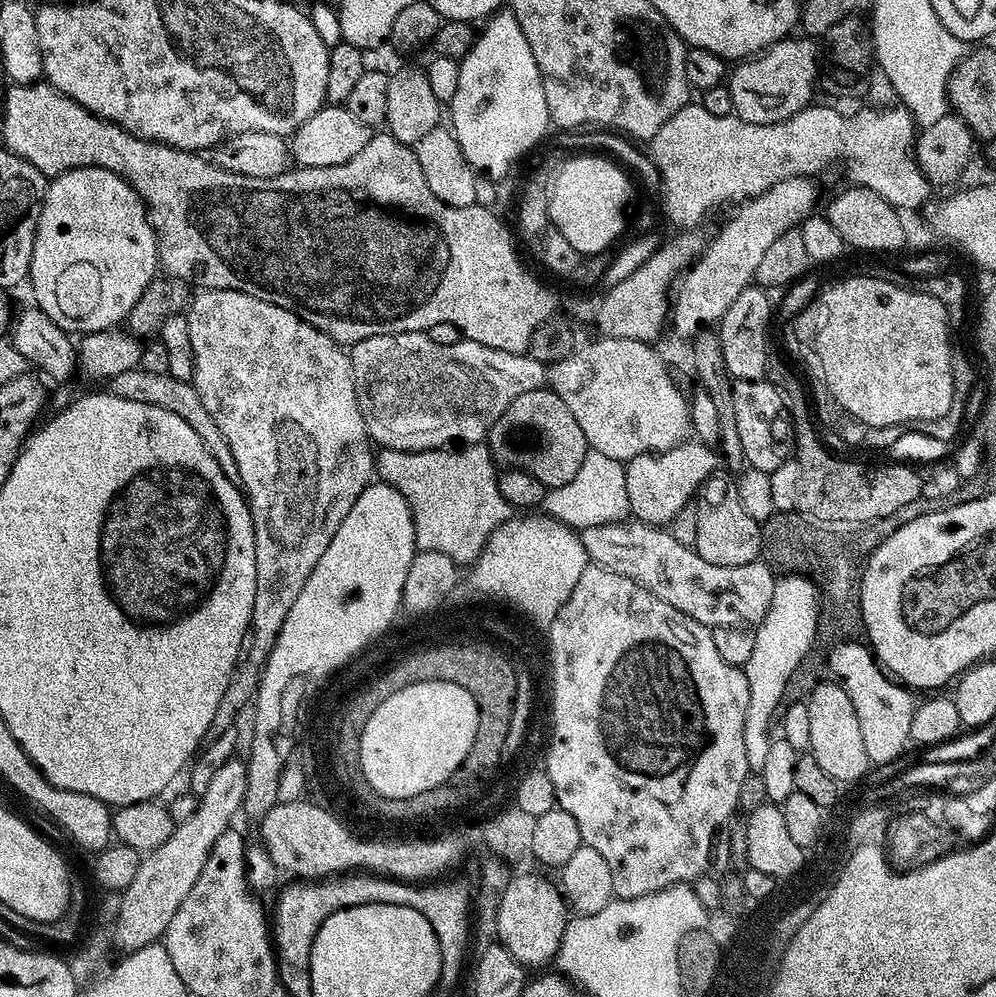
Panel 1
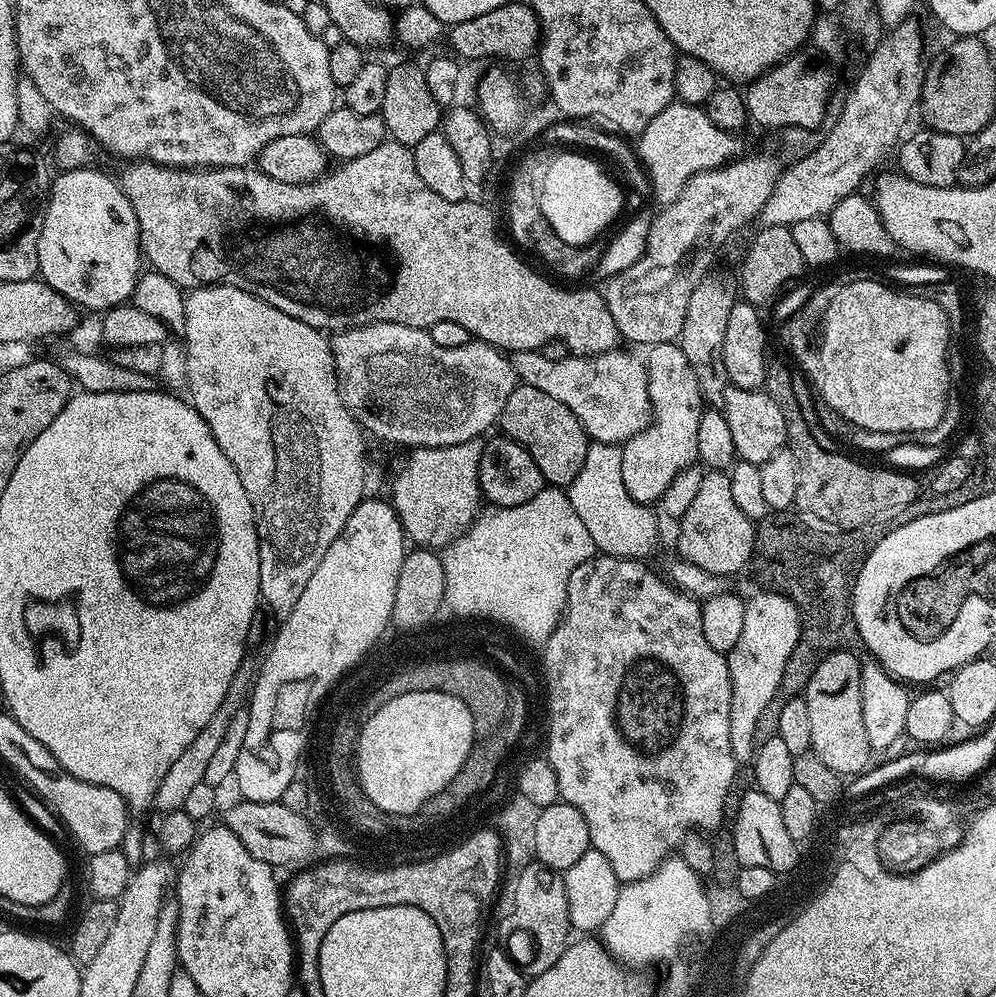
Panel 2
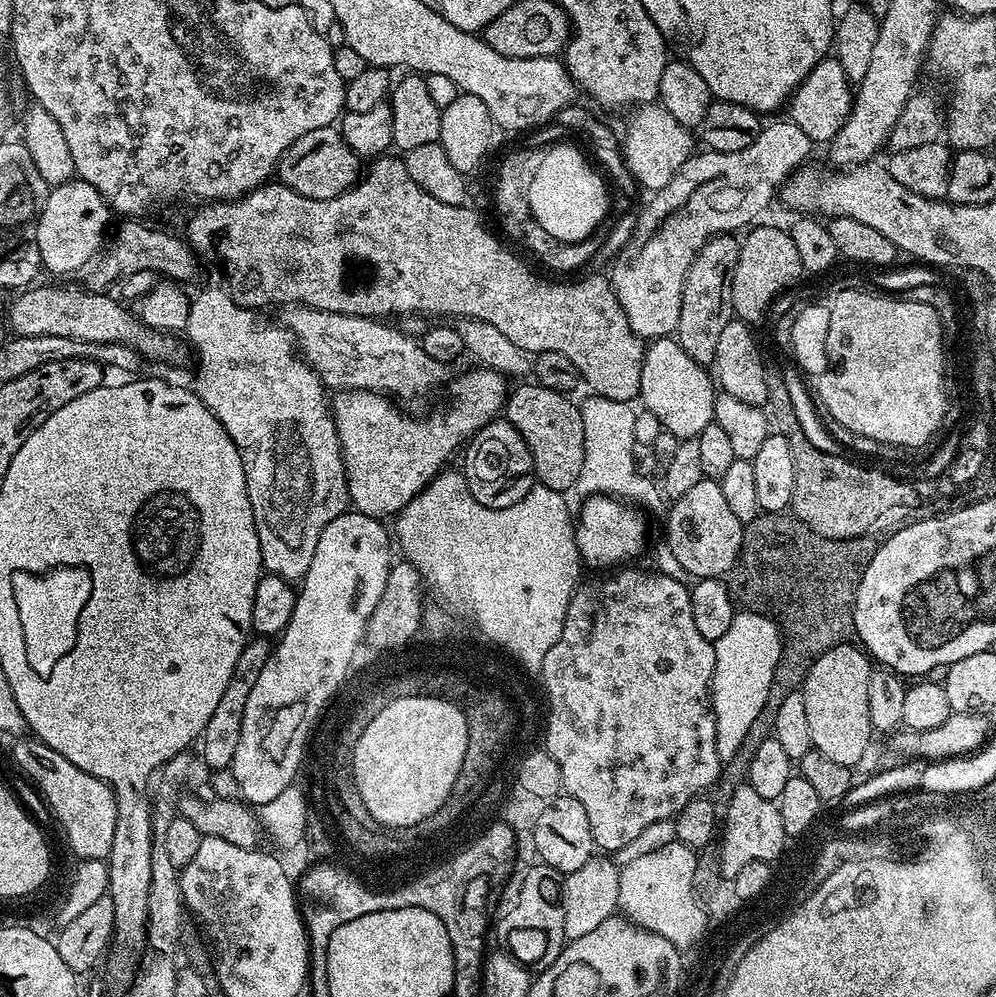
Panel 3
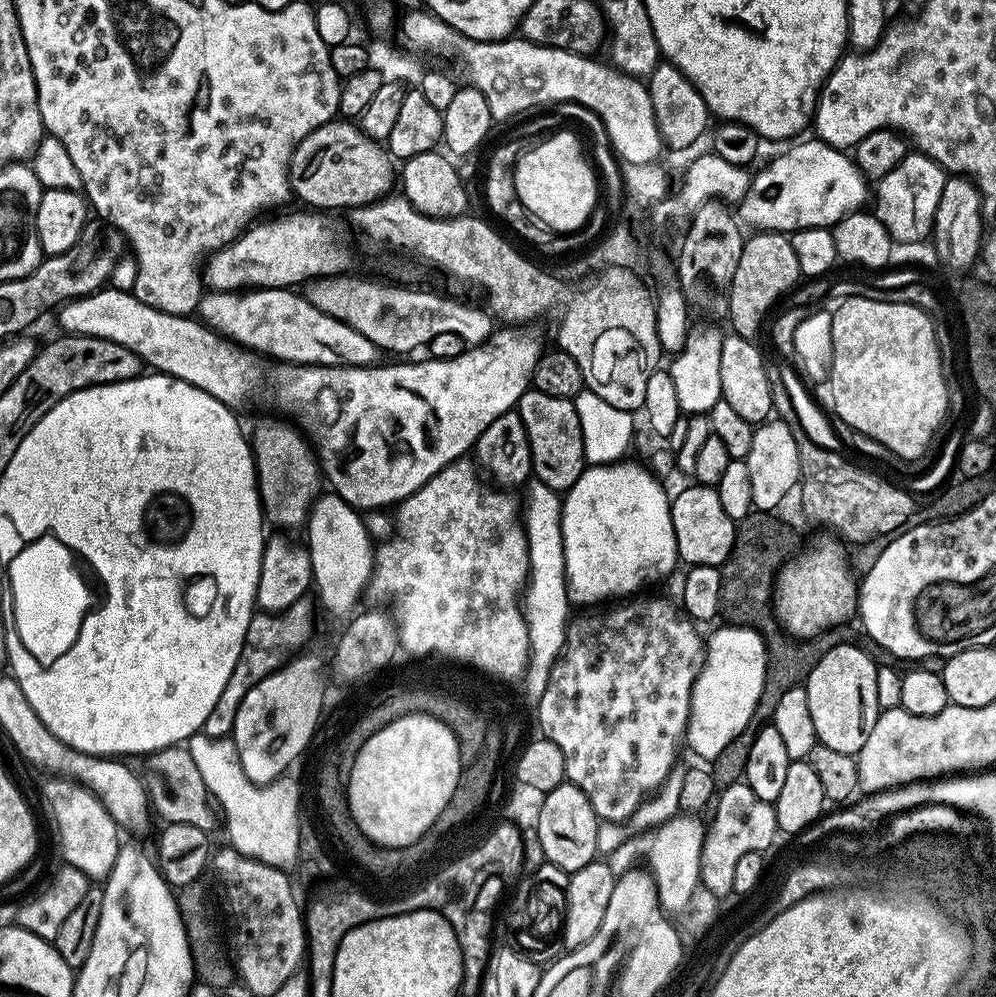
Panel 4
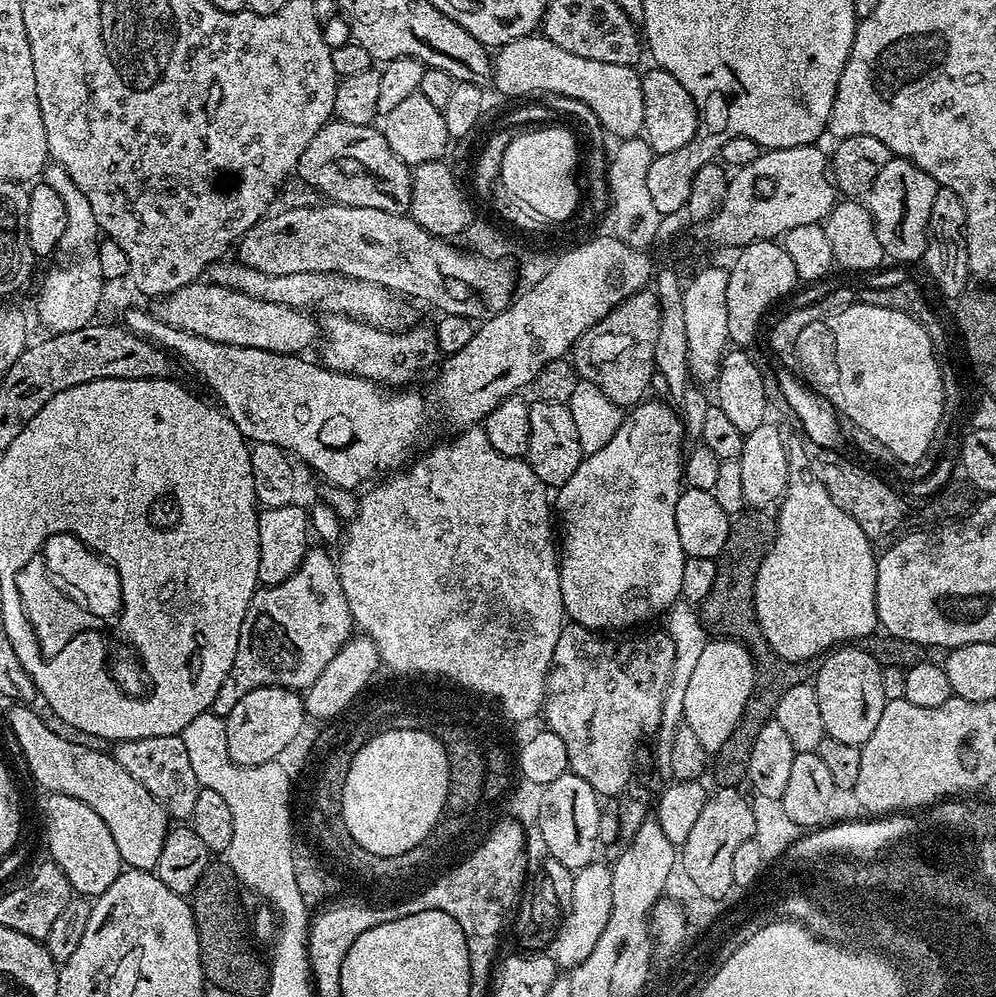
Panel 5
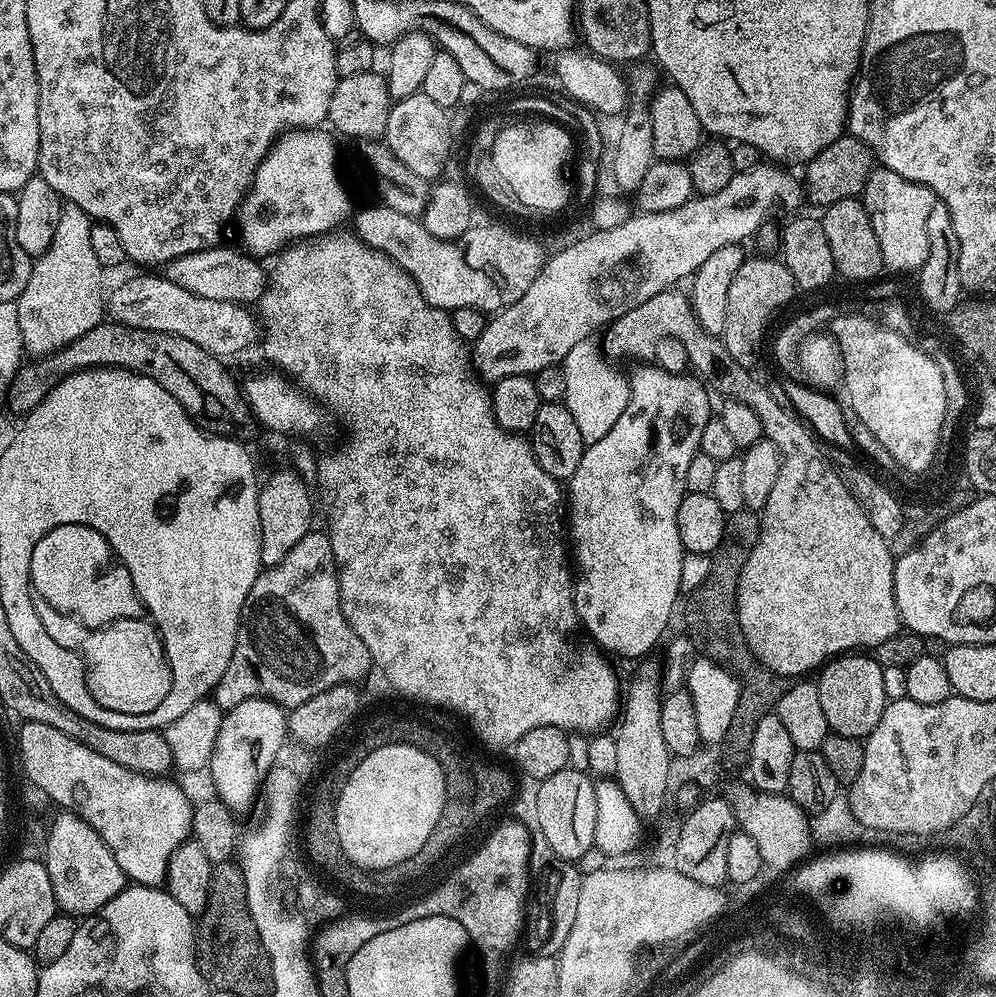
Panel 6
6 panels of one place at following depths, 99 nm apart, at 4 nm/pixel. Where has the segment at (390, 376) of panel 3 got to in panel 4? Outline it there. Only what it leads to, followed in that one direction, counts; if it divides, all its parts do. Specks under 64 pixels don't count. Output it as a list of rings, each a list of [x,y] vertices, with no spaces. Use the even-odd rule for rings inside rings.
[[[254,288],[238,292],[209,291],[200,299],[198,316],[209,328],[219,332],[221,336],[249,349],[261,357],[271,358],[285,364],[349,364],[355,368],[367,368],[375,365],[378,360],[378,350],[370,338],[358,334],[346,322],[338,322],[338,318],[330,318],[330,314],[322,314],[318,306],[310,306],[310,302],[299,291],[292,288]]]

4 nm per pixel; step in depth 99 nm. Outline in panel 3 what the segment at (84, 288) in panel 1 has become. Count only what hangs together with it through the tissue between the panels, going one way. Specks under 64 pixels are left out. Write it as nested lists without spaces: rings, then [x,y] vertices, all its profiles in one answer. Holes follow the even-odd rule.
[[[73,178],[65,184],[55,185],[46,198],[46,206],[42,206],[40,217],[36,219],[38,226],[38,254],[40,263],[58,275],[76,272],[97,259],[106,240],[110,209],[108,203],[85,180]]]

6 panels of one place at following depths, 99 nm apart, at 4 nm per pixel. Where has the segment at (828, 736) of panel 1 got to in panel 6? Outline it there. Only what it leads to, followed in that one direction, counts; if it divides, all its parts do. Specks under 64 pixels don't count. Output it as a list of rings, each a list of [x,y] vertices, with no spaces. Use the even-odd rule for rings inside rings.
[[[841,654],[819,669],[818,694],[822,694],[822,711],[826,714],[829,729],[835,735],[867,738],[874,726],[878,726],[878,718],[882,718],[882,710],[888,703],[886,690],[882,690],[883,673],[883,666],[878,664],[872,654]]]

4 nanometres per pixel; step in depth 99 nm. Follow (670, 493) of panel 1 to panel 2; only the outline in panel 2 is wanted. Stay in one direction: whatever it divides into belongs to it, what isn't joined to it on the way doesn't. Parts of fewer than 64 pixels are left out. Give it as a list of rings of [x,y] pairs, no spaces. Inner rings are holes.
[[[673,342],[670,344],[653,344],[647,349],[646,367],[648,369],[648,389],[650,390],[650,400],[652,402],[652,413],[654,422],[649,424],[646,430],[642,430],[634,438],[625,440],[622,445],[622,486],[626,486],[626,490],[630,494],[630,498],[634,498],[640,504],[647,504],[649,506],[655,505],[655,500],[660,500],[672,488],[672,483],[676,480],[676,475],[679,472],[684,472],[693,463],[698,460],[698,422],[704,417],[706,405],[704,403],[704,396],[698,390],[698,378],[694,378],[694,370],[690,370],[690,362],[686,362],[686,354],[682,354],[679,343]]]

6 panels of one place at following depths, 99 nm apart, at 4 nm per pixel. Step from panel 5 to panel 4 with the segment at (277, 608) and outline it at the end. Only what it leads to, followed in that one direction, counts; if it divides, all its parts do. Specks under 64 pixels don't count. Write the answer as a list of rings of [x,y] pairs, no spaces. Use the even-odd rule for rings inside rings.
[[[305,598],[294,602],[284,612],[253,615],[246,630],[242,654],[238,654],[238,666],[234,666],[234,674],[230,674],[230,682],[226,682],[214,710],[210,710],[202,729],[203,735],[215,740],[231,737],[232,723],[238,714],[242,698],[246,698],[249,690],[258,682],[262,682],[262,678],[277,672],[305,647],[303,644],[312,636],[312,619],[315,618],[316,612],[318,613],[317,605],[313,601],[312,605],[310,601],[311,599]]]

